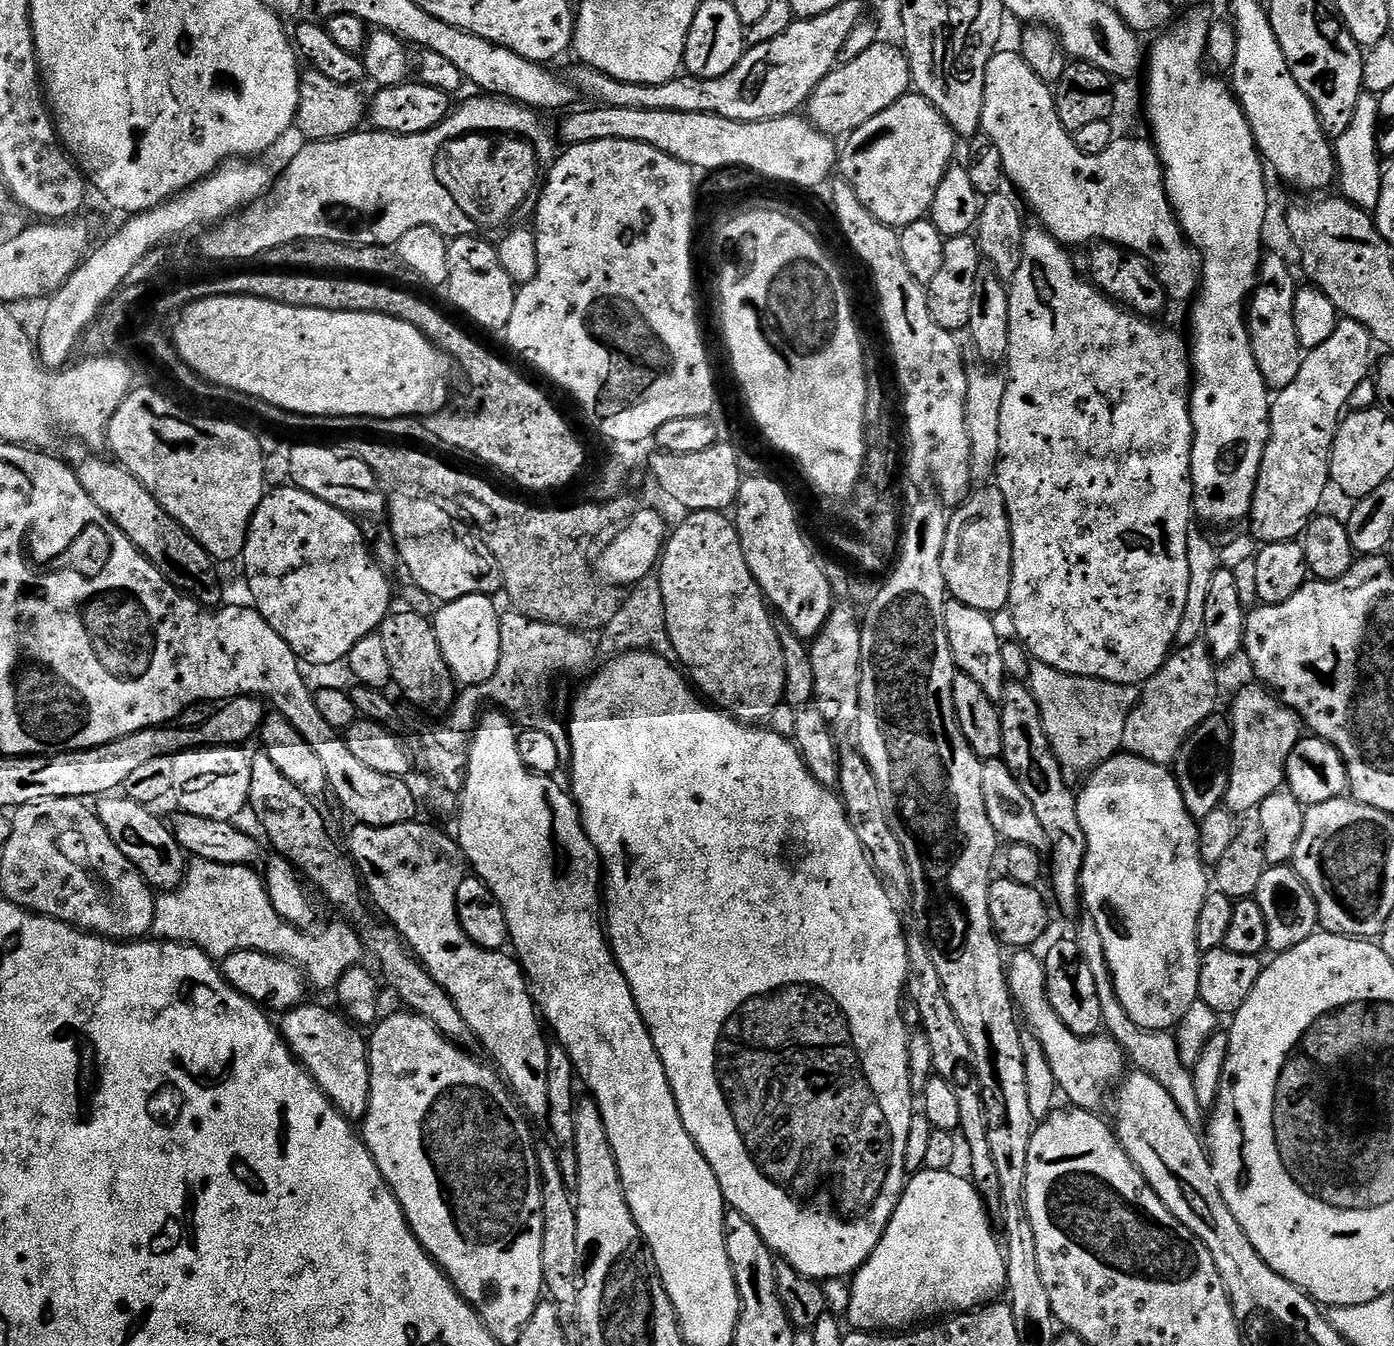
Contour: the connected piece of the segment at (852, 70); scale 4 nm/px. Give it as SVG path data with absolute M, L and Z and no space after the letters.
M877 42L870 46L870 50L862 50L862 54L858 54L858 58L845 60L833 68L830 74L826 74L826 78L822 78L822 82L818 82L818 86L812 91L812 97L808 99L806 105L806 112L812 115L809 116L811 123L825 134L833 134L832 132L851 134L858 126L870 122L870 118L874 118L874 114L882 114L882 110L894 106L894 102L909 95L910 89L913 87L909 57L897 45L896 48L892 44Z

